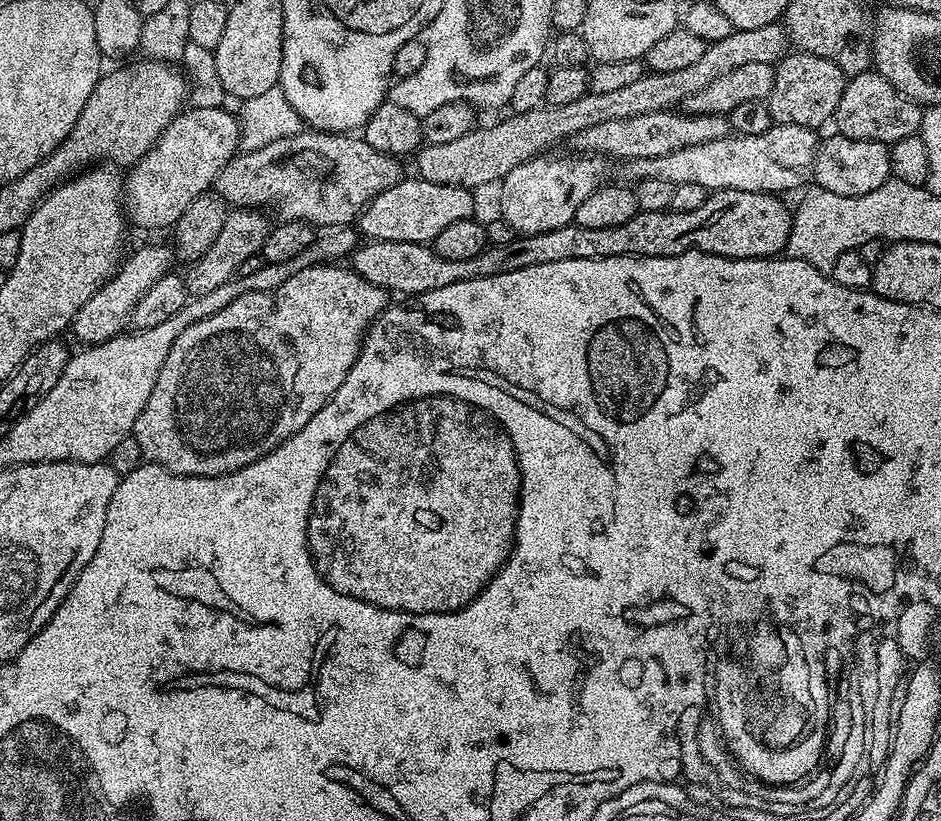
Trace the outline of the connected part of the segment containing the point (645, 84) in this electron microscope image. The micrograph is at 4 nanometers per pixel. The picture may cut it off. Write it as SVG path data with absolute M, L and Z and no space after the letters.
M777 22L770 26L762 26L758 30L733 31L719 38L713 39L708 45L706 54L694 66L686 66L682 70L670 70L669 72L649 71L638 82L630 82L630 86L621 86L619 90L613 90L607 94L598 94L589 90L584 96L578 98L576 102L569 105L548 104L534 108L528 112L517 112L510 115L509 120L500 120L497 124L492 124L489 128L477 126L470 134L462 138L454 138L454 142L442 142L441 144L424 144L415 153L416 160L415 175L426 182L438 182L439 184L449 184L459 188L477 190L483 184L495 185L503 180L504 175L514 166L518 166L527 160L533 160L535 156L547 153L555 144L571 141L572 137L577 136L582 130L589 126L598 126L598 122L611 122L613 118L634 118L638 114L654 114L655 112L667 112L675 109L683 100L688 100L691 96L699 97L704 89L714 82L714 78L722 78L722 74L730 74L730 70L738 70L738 66L746 66L746 62L762 62L773 66L780 63L790 51L789 32L784 28L783 23Z

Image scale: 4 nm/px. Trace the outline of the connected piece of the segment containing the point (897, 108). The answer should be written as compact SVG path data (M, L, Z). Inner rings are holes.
M869 70L845 83L842 98L838 98L834 128L848 139L873 140L890 146L902 138L917 135L923 117L921 105L908 100L877 71Z

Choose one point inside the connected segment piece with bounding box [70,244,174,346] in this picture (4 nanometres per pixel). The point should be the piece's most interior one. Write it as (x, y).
(110, 309)

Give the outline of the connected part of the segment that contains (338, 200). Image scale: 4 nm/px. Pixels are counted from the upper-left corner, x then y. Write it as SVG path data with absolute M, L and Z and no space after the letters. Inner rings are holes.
M301 130L298 134L290 134L290 138L278 138L278 142L270 142L270 146L262 146L262 150L240 152L233 156L232 161L218 174L214 188L218 195L233 209L254 208L257 210L269 210L268 208L273 208L280 215L279 219L281 221L297 220L298 222L306 222L313 225L320 230L335 230L341 226L351 225L374 197L382 194L384 190L390 190L390 186L394 186L398 181L405 179L406 172L404 172L404 168L400 164L403 163L397 157L390 156L386 152L374 150L374 146L370 146L359 135L322 132L319 130Z

